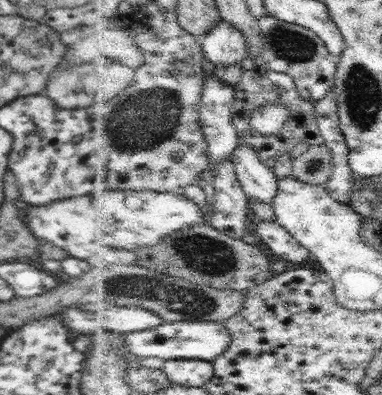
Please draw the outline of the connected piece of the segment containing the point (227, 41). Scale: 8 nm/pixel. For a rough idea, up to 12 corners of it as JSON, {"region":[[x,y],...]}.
{"region":[[226,20],[204,36],[206,58],[233,67],[250,57],[244,32]]}

